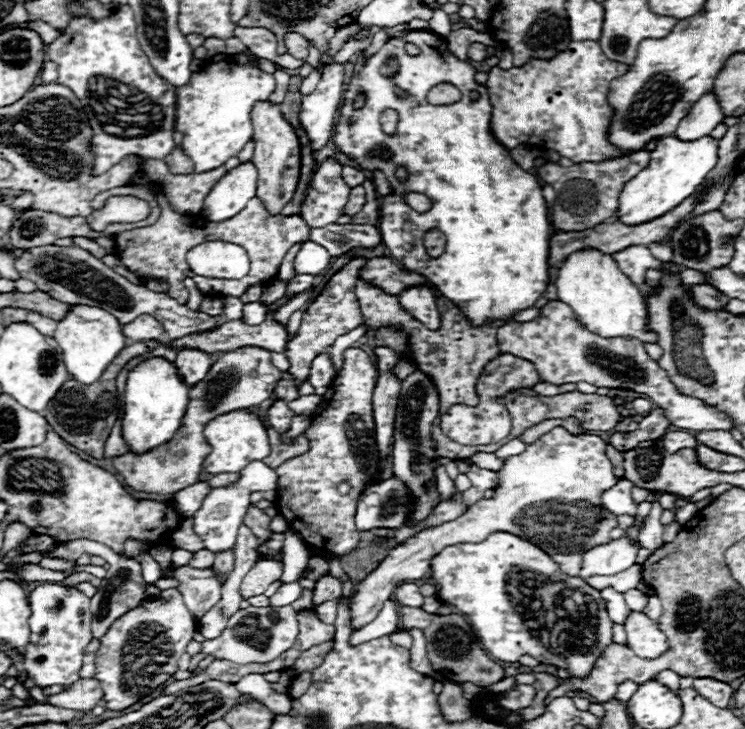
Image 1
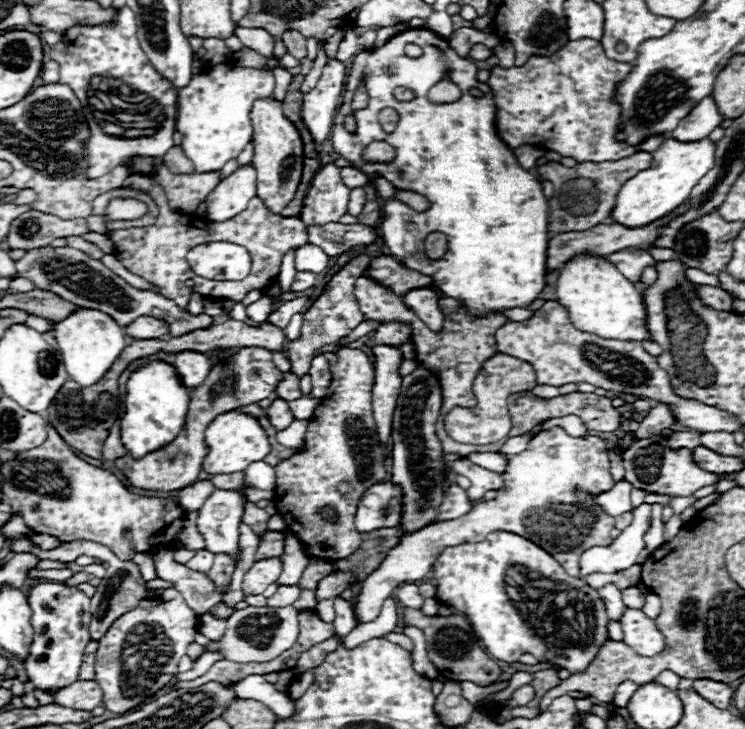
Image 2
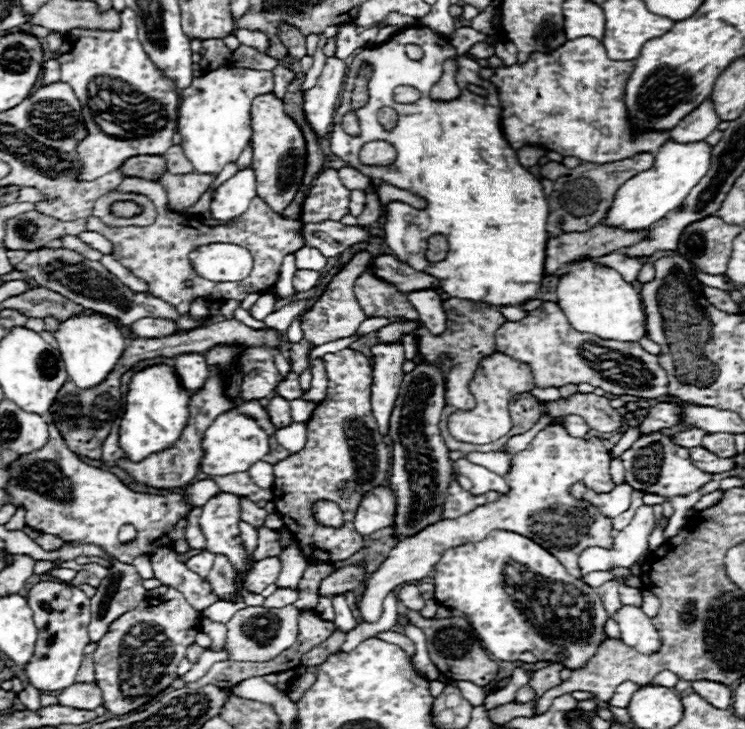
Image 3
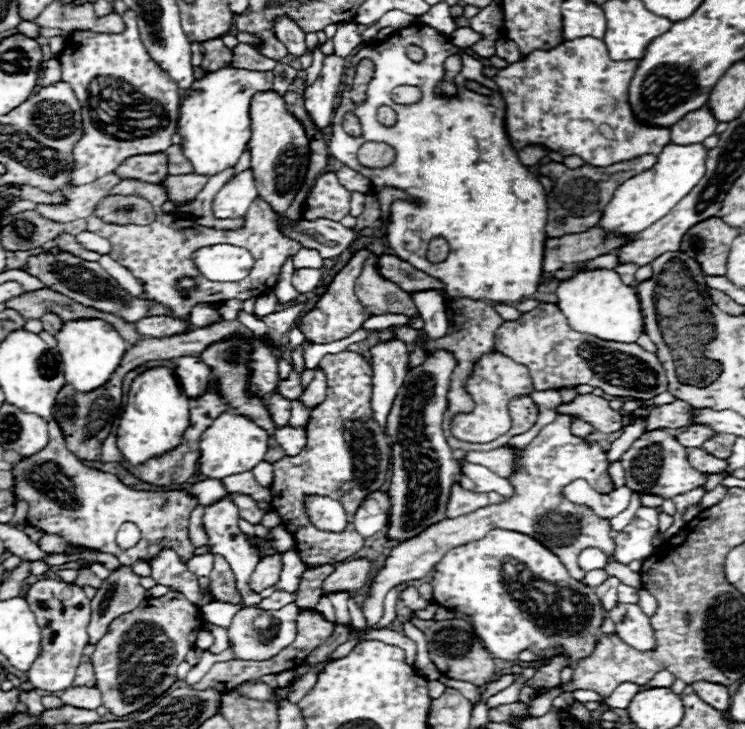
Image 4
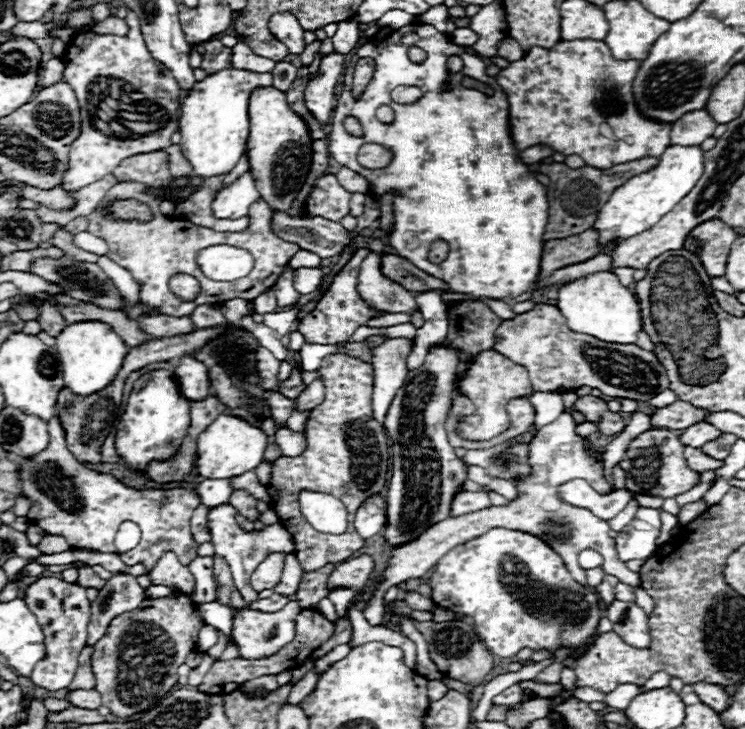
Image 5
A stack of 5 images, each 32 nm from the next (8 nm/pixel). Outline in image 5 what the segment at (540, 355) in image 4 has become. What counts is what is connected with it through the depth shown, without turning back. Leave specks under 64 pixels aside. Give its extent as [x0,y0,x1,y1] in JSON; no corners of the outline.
[494,304,666,402]

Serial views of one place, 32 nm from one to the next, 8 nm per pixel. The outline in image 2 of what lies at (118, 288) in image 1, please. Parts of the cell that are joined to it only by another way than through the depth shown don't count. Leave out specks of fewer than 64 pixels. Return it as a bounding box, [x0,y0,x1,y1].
[16,248,212,336]

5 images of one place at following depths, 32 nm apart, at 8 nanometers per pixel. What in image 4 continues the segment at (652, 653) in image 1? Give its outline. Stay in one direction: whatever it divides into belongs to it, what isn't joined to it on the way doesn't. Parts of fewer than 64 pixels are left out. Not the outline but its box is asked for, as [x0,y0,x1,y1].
[608,604,654,650]

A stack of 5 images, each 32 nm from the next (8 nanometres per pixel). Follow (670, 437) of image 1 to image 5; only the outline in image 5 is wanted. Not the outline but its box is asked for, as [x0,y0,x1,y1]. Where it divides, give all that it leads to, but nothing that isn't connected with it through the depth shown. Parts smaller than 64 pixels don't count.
[680,422,722,448]

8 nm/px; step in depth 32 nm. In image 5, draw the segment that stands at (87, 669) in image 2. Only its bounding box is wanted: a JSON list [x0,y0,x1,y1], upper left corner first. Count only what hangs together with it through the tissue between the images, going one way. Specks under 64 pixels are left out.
[66,646,94,692]

